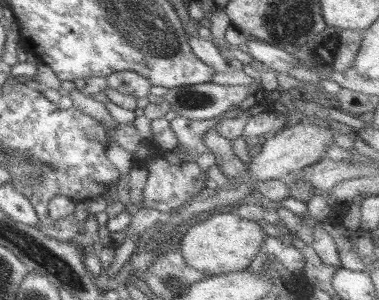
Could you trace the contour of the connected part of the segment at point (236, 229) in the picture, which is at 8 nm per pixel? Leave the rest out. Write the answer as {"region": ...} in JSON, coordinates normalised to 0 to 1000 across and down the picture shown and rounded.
{"region":[[[620,707],[573,710],[507,750],[475,790],[472,847],[485,877],[546,920],[652,897],[702,777],[675,737],[625,720]]]}

